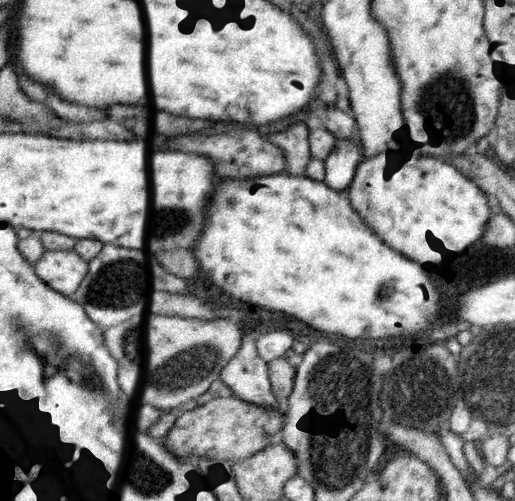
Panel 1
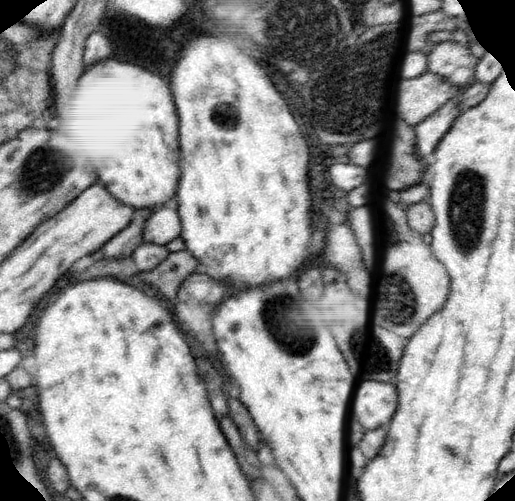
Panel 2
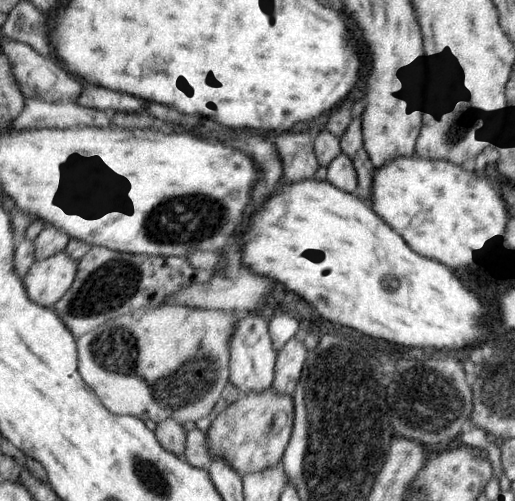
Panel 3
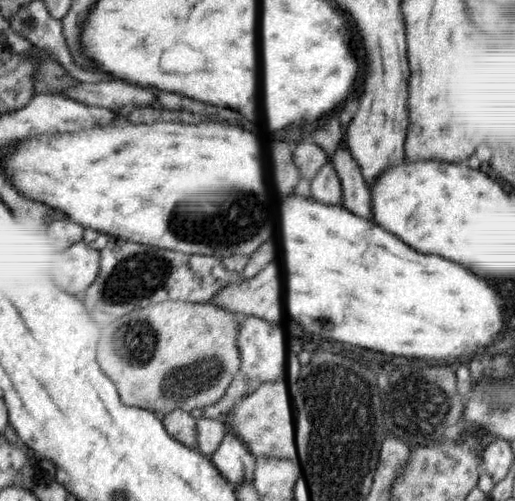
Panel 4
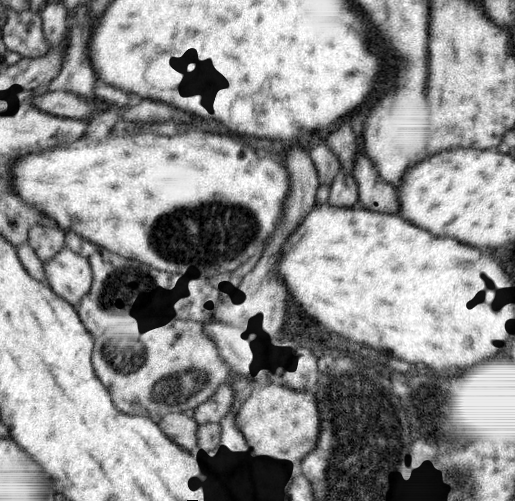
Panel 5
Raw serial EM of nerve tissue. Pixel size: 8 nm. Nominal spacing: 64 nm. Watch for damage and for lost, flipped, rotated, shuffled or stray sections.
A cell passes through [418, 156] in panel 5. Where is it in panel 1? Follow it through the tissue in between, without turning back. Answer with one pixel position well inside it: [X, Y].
[362, 46]

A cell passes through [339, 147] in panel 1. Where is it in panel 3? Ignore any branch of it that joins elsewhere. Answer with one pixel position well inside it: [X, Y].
[341, 174]

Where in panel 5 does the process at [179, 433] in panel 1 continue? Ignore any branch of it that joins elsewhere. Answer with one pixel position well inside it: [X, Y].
[280, 423]

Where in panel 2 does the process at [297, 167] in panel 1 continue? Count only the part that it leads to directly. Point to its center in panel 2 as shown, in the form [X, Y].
[165, 277]

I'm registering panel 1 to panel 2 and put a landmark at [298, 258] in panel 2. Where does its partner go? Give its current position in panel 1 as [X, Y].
[221, 268]

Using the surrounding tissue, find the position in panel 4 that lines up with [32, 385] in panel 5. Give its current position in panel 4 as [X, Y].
[38, 378]

